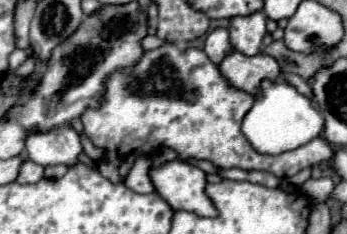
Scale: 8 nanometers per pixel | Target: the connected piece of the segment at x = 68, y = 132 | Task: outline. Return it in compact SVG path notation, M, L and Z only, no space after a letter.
M55 127L47 133L33 133L27 139L27 157L43 167L47 165L67 165L79 163L83 151L79 135L73 127Z

